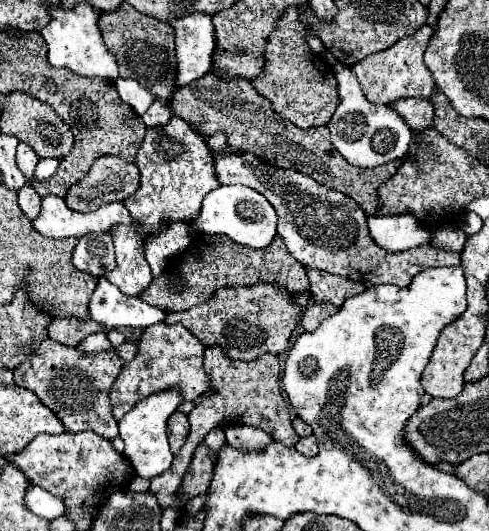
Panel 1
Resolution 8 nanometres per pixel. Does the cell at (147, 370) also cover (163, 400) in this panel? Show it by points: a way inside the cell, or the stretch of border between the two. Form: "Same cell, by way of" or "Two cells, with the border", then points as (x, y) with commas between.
Two cells, with the border (119, 422), (128, 411), (131, 411), (137, 404), (140, 404), (140, 401), (147, 399), (152, 393), (180, 386), (185, 400)

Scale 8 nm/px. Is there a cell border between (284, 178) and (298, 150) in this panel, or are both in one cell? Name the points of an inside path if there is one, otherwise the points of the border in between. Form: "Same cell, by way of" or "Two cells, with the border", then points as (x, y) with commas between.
Two cells, with the border (236, 154), (254, 154), (267, 164), (279, 167), (280, 169), (299, 171), (304, 175), (308, 175), (308, 177), (312, 177), (320, 185), (339, 191)

